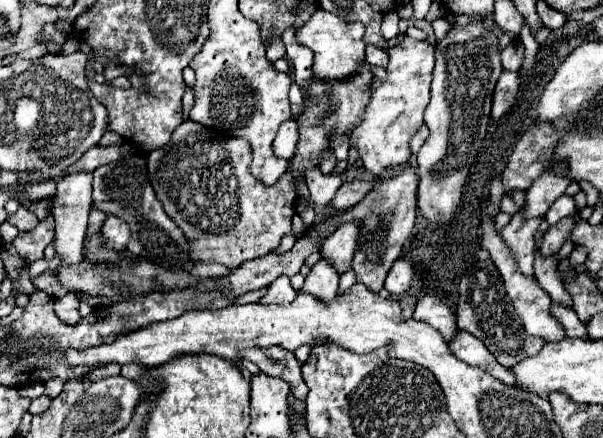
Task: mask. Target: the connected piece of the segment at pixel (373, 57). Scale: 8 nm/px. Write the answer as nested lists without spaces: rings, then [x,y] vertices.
[[[369,45],[369,47],[367,47],[367,57],[365,57],[365,61],[371,63],[371,65],[381,65],[381,67],[385,67],[385,65],[387,65],[387,51],[381,49],[381,47]]]

